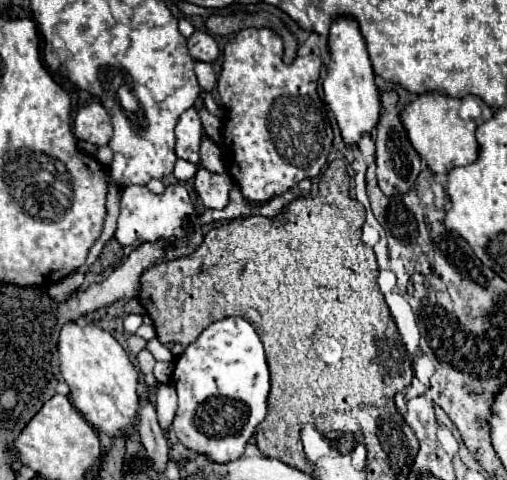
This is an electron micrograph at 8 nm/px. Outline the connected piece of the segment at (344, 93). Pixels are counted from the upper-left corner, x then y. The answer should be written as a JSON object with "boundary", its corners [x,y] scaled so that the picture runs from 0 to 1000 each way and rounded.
{"boundary":[[[665,33],[649,58],[649,104],[653,125],[645,133],[645,163],[637,167],[641,213],[657,229],[665,258],[673,267],[673,283],[684,300],[704,300],[712,275],[732,275],[740,254],[748,254],[748,192],[736,171],[736,142],[720,100],[720,83],[712,75],[708,50],[696,33]]]}

